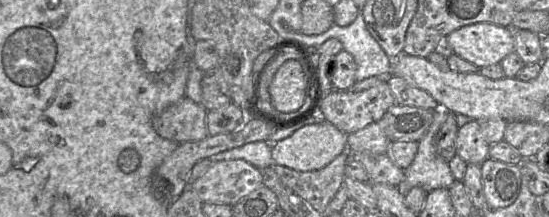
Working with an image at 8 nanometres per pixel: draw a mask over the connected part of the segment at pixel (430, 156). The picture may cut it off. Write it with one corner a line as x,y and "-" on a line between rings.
441,105
433,111
433,122
418,141
418,150
414,160
404,170
404,179
397,186
403,194
416,186
421,187
427,193
439,188
449,189
455,181
448,162
437,154
435,147
435,137
449,111

